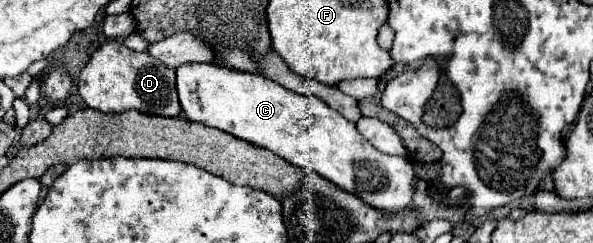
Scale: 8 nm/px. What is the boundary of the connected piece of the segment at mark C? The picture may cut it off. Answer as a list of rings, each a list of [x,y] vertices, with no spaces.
[[[188,62],[176,70],[176,88],[178,88],[182,110],[188,120],[212,128],[220,128],[228,134],[234,134],[236,138],[242,138],[254,146],[274,152],[276,156],[284,158],[294,166],[318,172],[320,176],[334,182],[336,186],[370,202],[374,208],[380,208],[384,214],[396,214],[404,210],[404,206],[408,206],[408,202],[412,200],[414,170],[408,158],[388,156],[378,152],[356,130],[356,126],[350,120],[346,120],[342,114],[338,114],[334,108],[330,108],[326,102],[318,98],[290,92],[260,74],[228,70],[226,66],[218,66],[218,64],[194,64],[194,62]]]

